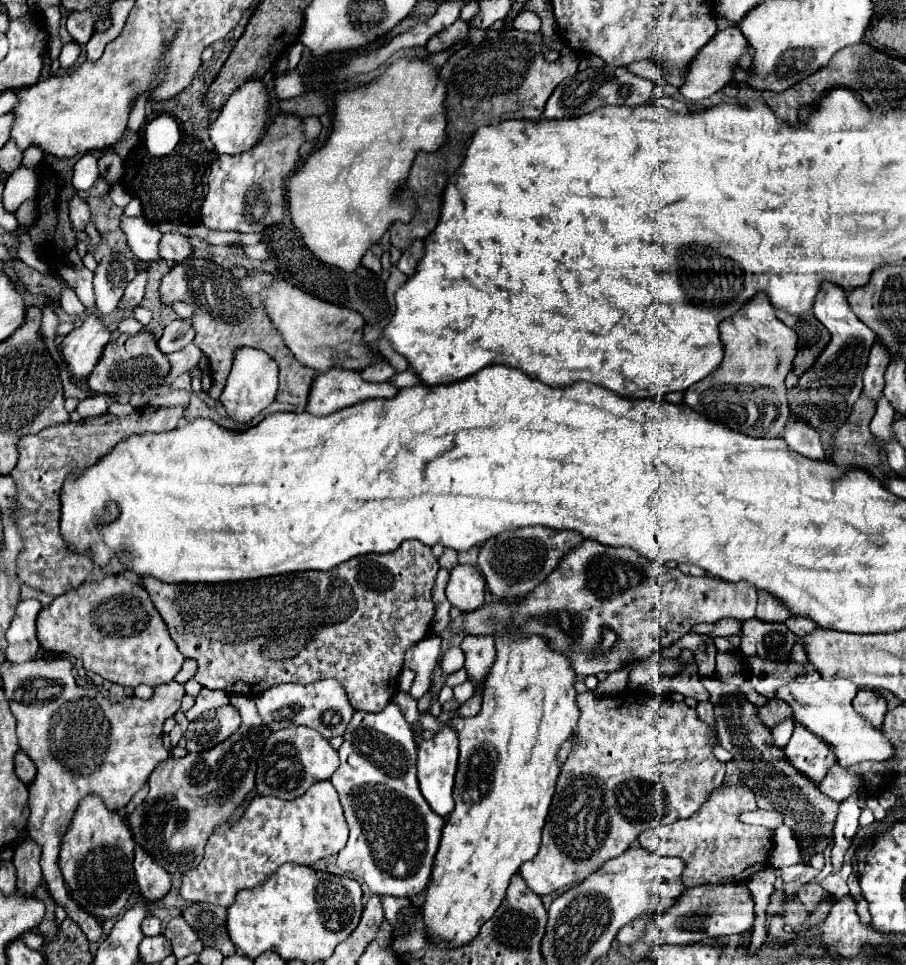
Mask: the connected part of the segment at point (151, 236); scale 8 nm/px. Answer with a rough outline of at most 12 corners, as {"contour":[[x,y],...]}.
{"contour":[[121,216],[121,230],[139,260],[161,262],[157,226]]}

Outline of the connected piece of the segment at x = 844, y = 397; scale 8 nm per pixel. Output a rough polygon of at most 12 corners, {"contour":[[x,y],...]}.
{"contour":[[831,282],[813,314],[831,332],[787,396],[795,418],[835,432],[861,394],[875,334]]}

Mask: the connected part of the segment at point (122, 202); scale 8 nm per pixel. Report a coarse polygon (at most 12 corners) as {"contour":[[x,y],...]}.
{"contour":[[119,184],[109,190],[109,198],[115,206],[125,208],[131,200]]}

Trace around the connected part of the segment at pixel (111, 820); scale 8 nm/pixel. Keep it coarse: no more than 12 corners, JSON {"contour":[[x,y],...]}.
{"contour":[[85,796],[59,868],[73,900],[117,916],[135,892],[121,814]]}

